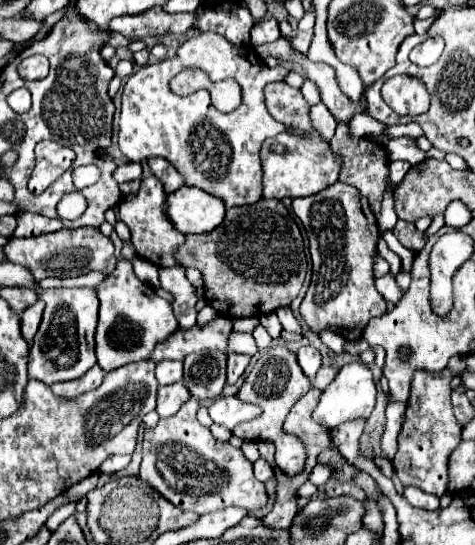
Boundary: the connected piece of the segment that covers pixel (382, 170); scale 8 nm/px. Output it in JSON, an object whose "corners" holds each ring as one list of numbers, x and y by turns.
{"corners":[[340,123,338,133,334,135,334,143,330,143,330,149,340,159,340,177,338,179,342,183,354,185,370,201,372,211,378,215,380,203,382,203,382,193,384,193,384,183,388,177,388,159,386,159,384,145,378,145,378,143,370,141,368,137,350,139,346,123]]}

